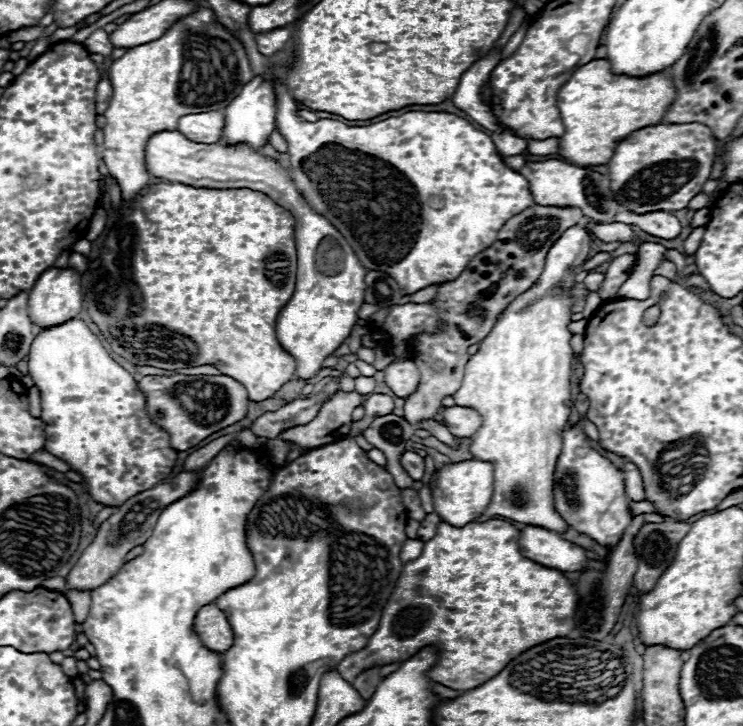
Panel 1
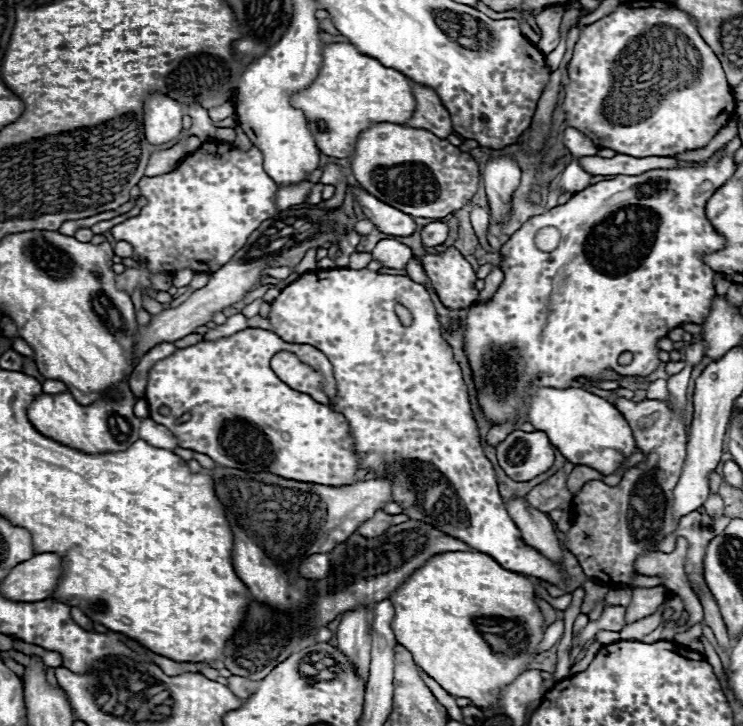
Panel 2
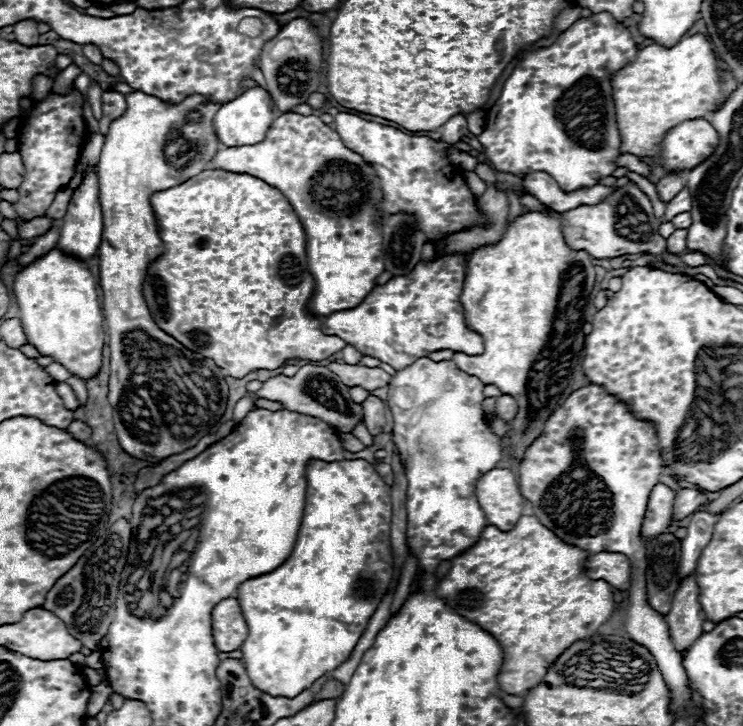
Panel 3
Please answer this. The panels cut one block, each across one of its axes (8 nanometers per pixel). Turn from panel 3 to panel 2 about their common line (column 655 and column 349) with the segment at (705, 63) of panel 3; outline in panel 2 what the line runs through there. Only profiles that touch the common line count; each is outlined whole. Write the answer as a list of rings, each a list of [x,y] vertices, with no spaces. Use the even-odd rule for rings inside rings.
[[[326,44],[318,78],[310,88],[294,94],[292,104],[302,110],[314,126],[310,130],[320,152],[332,158],[352,156],[360,132],[380,122],[406,124],[416,108],[410,80],[404,74],[382,66],[378,60],[360,54],[352,44]]]

